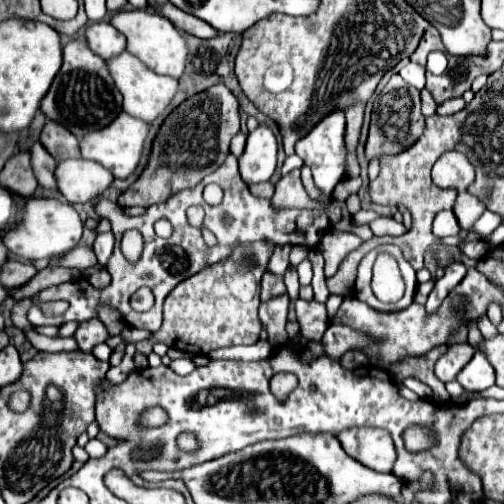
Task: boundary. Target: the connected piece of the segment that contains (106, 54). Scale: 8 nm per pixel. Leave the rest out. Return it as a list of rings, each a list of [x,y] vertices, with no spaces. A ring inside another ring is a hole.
[[[99,21],[87,27],[87,43],[91,51],[95,51],[101,59],[113,59],[113,55],[119,55],[127,47],[125,35],[121,35],[111,23]]]

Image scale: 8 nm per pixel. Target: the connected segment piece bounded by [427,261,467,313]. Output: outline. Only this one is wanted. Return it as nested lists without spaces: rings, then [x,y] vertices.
[[[451,261],[447,267],[445,267],[445,275],[441,277],[441,279],[437,279],[437,283],[435,283],[435,287],[433,287],[433,291],[431,291],[431,295],[429,295],[429,299],[427,299],[427,311],[429,313],[433,313],[437,307],[439,307],[439,303],[447,297],[447,293],[463,279],[463,275],[467,273],[467,267],[463,265],[463,263],[459,263],[459,261]]]

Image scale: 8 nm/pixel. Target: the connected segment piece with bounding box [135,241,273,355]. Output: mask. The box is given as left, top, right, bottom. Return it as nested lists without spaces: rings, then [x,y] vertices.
[[[259,241],[239,245],[233,249],[229,259],[181,281],[163,303],[163,325],[159,333],[151,341],[135,343],[135,349],[143,355],[149,355],[153,349],[153,341],[161,341],[181,351],[205,355],[217,347],[257,343],[261,331],[261,321],[257,317],[259,281],[265,273],[271,253],[271,243]]]

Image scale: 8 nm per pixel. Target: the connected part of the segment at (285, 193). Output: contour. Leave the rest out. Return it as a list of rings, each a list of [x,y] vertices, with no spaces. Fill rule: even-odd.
[[[293,169],[289,175],[281,177],[275,185],[275,193],[273,193],[273,201],[275,207],[296,207],[310,208],[319,207],[319,203],[314,200],[307,199],[307,191],[301,183],[299,177],[299,169]]]

